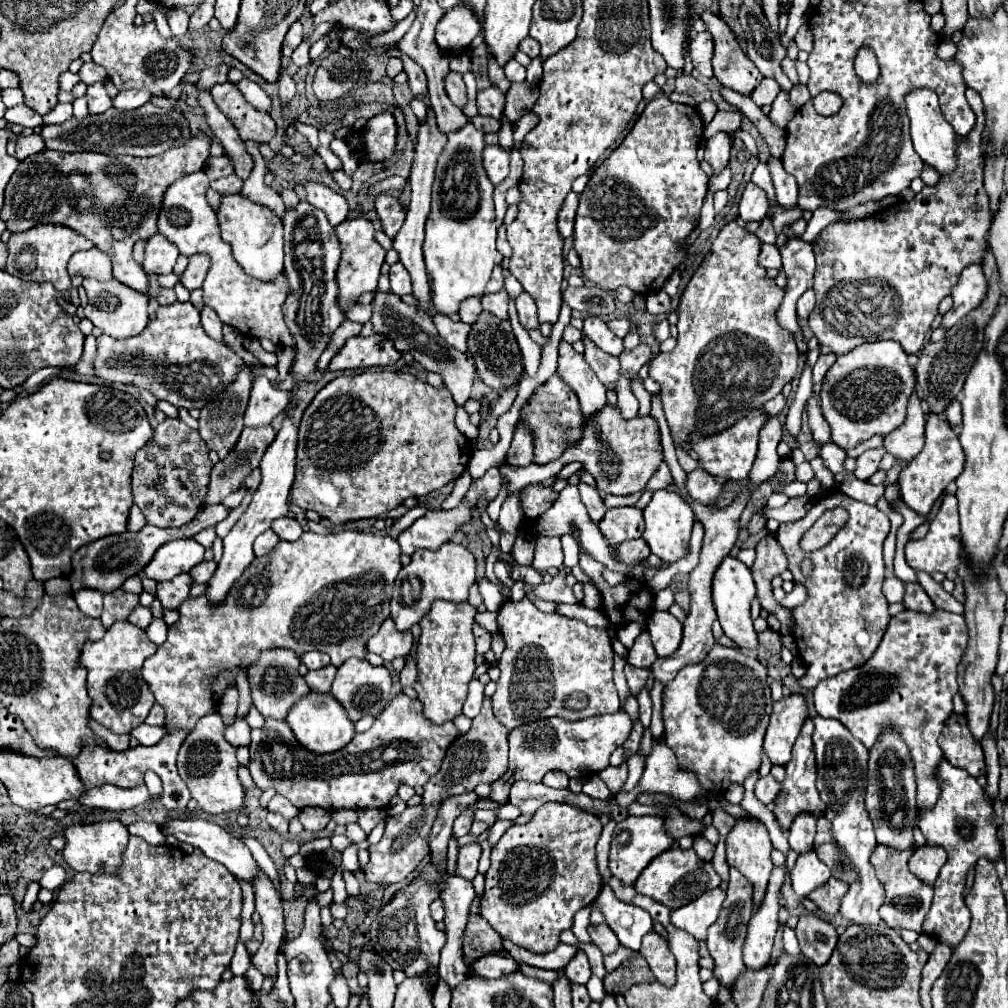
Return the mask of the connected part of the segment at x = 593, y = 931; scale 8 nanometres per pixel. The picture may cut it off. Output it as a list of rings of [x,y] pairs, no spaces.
[[[598,924],[598,926],[588,926],[588,934],[592,942],[602,950],[602,954],[612,954],[618,950],[620,942],[616,934],[608,928],[608,924]]]

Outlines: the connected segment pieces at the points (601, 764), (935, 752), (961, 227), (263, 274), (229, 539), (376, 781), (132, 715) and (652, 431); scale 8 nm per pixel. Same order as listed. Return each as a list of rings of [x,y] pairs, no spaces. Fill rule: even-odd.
[[[624,710],[614,712],[612,716],[592,716],[592,718],[584,718],[576,722],[562,720],[562,718],[548,718],[548,720],[534,720],[524,726],[518,726],[508,734],[510,766],[506,774],[494,780],[490,784],[492,788],[490,796],[480,798],[480,800],[506,804],[510,786],[516,780],[540,782],[542,776],[550,770],[562,770],[570,778],[584,778],[598,770],[604,770],[608,766],[610,754],[620,744],[624,744],[630,730],[632,730],[632,720]]]
[[[906,608],[890,618],[876,652],[866,664],[824,678],[814,690],[816,712],[840,720],[868,750],[886,730],[894,730],[906,742],[918,782],[916,804],[922,810],[934,808],[942,796],[938,766],[944,752],[938,746],[938,736],[952,714],[952,696],[958,692],[958,664],[966,646],[968,628],[962,614],[942,608],[924,614]]]
[[[968,90],[968,104],[976,114],[976,128],[970,132],[968,142],[960,144],[956,150],[954,174],[940,176],[936,186],[924,186],[910,202],[900,200],[898,204],[886,206],[862,220],[830,224],[812,242],[818,266],[814,272],[816,308],[808,318],[808,326],[818,338],[818,344],[828,346],[836,356],[848,354],[856,346],[876,340],[896,340],[904,346],[906,354],[920,352],[924,348],[926,330],[938,316],[940,300],[950,294],[960,272],[968,264],[980,264],[992,216],[982,186],[984,166],[980,132],[984,128],[984,114],[980,98],[972,90]]]
[[[230,194],[222,196],[222,204],[218,210],[222,240],[232,246],[232,254],[236,262],[246,270],[248,276],[258,278],[262,282],[272,282],[284,272],[284,240],[282,240],[282,222],[280,218],[260,206],[244,200],[244,196]]]
[[[290,408],[284,412],[282,418],[282,426],[276,432],[276,438],[272,440],[272,444],[266,448],[264,458],[260,462],[260,472],[262,472],[262,480],[260,486],[254,492],[254,498],[250,502],[250,506],[246,508],[246,512],[242,514],[242,518],[232,526],[232,530],[228,532],[228,536],[224,538],[224,554],[222,560],[218,562],[218,568],[214,572],[214,576],[208,580],[206,584],[206,592],[204,598],[208,600],[210,606],[222,606],[226,602],[226,598],[230,596],[232,584],[244,574],[244,570],[250,566],[250,562],[254,560],[254,552],[252,552],[252,544],[256,540],[258,534],[262,534],[264,530],[270,528],[272,520],[288,516],[288,488],[292,486],[292,476],[294,476],[294,460],[296,460],[296,444],[298,444],[298,428],[292,422],[292,412]]]
[[[406,694],[394,696],[394,700],[384,708],[380,716],[376,716],[376,722],[372,724],[370,730],[356,734],[348,746],[344,746],[338,752],[330,754],[314,754],[306,750],[294,736],[292,728],[288,726],[286,720],[274,720],[266,718],[262,728],[252,730],[252,742],[248,746],[250,750],[250,774],[260,790],[274,788],[276,794],[288,798],[296,808],[308,808],[316,806],[326,812],[336,812],[342,808],[348,810],[368,810],[368,808],[388,808],[390,800],[398,794],[398,786],[408,784],[408,786],[424,786],[430,776],[434,776],[440,770],[442,758],[452,744],[452,740],[460,732],[452,722],[444,724],[434,724],[428,720],[422,712],[422,702],[412,700]]]
[[[116,622],[112,624],[104,638],[92,642],[88,640],[82,648],[82,666],[88,670],[88,682],[86,682],[86,688],[88,688],[88,696],[92,698],[92,708],[90,708],[90,716],[106,726],[108,730],[112,730],[114,734],[128,734],[132,728],[136,728],[138,724],[142,724],[154,704],[154,694],[150,692],[150,686],[148,682],[142,678],[142,662],[156,652],[156,644],[148,640],[146,632],[130,622]]]
[[[606,404],[602,410],[596,412],[596,416],[590,416],[584,420],[582,426],[582,438],[568,444],[564,454],[558,460],[546,462],[546,464],[530,464],[526,468],[500,468],[502,480],[508,480],[510,492],[522,490],[530,484],[540,484],[556,476],[566,464],[580,462],[584,470],[588,470],[598,490],[606,494],[636,494],[642,492],[648,484],[648,480],[654,476],[658,466],[662,464],[662,442],[660,442],[660,428],[658,422],[648,416],[636,416],[632,420],[624,420],[618,406]],[[592,448],[592,450],[590,450]],[[596,448],[596,450],[594,450]]]

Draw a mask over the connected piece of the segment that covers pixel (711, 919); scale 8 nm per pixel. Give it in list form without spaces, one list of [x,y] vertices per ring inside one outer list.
[[[720,888],[704,892],[692,904],[672,910],[672,924],[680,930],[686,930],[696,940],[706,940],[706,930],[716,922],[724,896],[726,894]]]

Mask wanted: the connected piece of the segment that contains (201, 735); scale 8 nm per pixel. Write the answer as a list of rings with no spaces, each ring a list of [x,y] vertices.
[[[212,712],[196,724],[196,728],[184,740],[178,752],[178,772],[184,778],[192,798],[198,802],[198,808],[208,814],[226,814],[244,810],[244,788],[236,776],[238,760],[236,748],[228,744],[222,736],[224,722],[218,712]]]

